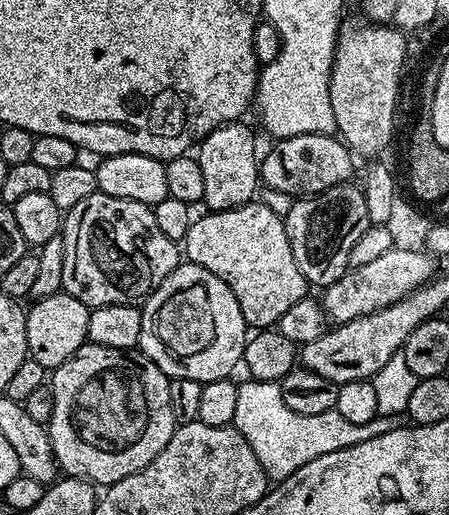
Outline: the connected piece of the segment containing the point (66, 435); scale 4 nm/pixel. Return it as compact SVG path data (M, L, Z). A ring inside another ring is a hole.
M85 342L84 346L79 347L61 367L57 367L51 372L50 386L54 393L54 413L46 426L48 428L48 436L52 442L52 448L54 449L57 468L65 476L74 479L86 479L93 485L117 483L134 473L138 473L146 465L150 465L150 461L154 461L154 457L158 457L158 453L162 453L162 449L166 449L170 437L176 432L178 424L174 417L174 409L170 405L170 380L167 375L162 373L162 369L158 369L158 365L154 365L154 361L150 361L148 356L139 350L123 351L122 349L103 347L97 343Z

